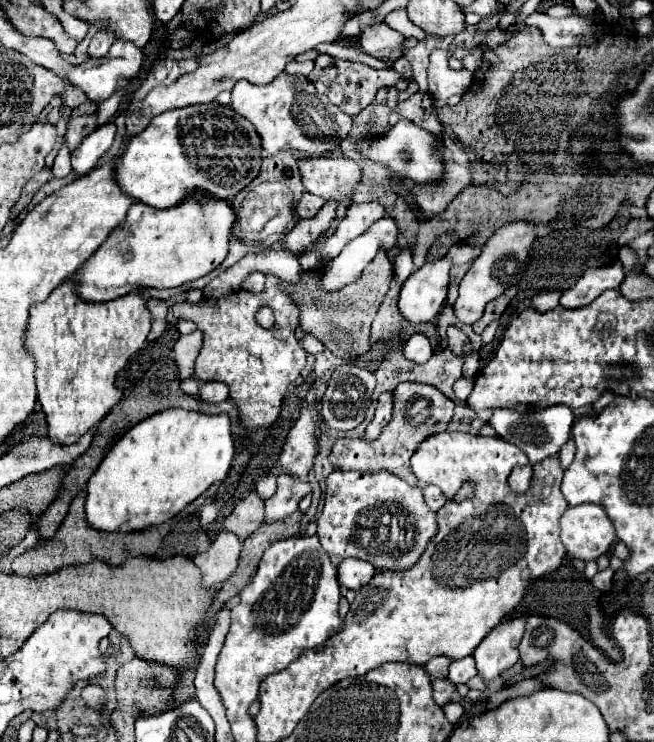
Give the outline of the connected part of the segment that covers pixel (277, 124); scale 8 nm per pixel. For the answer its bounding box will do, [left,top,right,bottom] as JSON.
[232,71,352,157]

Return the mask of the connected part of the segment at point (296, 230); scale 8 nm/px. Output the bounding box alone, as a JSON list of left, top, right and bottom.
[282,201,336,253]

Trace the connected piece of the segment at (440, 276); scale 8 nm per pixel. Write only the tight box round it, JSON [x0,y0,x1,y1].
[398,243,482,323]

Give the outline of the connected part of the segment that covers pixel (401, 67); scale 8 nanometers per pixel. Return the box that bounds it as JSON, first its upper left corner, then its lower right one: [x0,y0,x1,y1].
[392,57,412,81]

